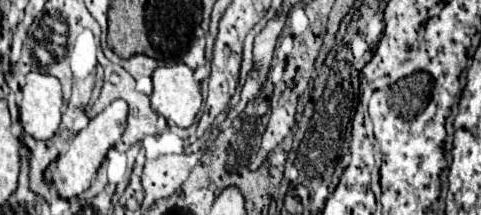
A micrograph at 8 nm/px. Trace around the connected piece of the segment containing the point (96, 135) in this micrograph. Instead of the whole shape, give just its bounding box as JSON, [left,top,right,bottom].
[46,99,128,199]

